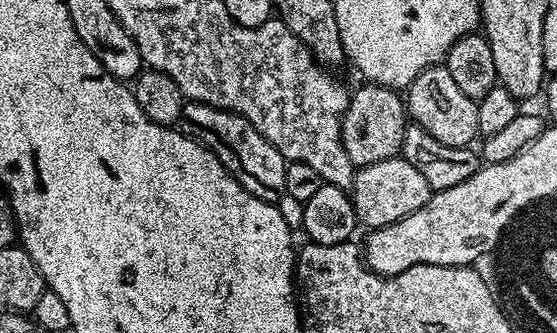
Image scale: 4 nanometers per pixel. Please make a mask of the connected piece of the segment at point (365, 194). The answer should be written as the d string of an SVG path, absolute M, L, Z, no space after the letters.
M403 157L378 161L374 165L359 168L350 188L357 220L363 226L365 223L365 228L368 229L402 221L402 217L414 213L414 209L422 209L432 193L426 177L422 177L422 173L418 173L418 169L414 169L414 165L410 165L410 161Z

